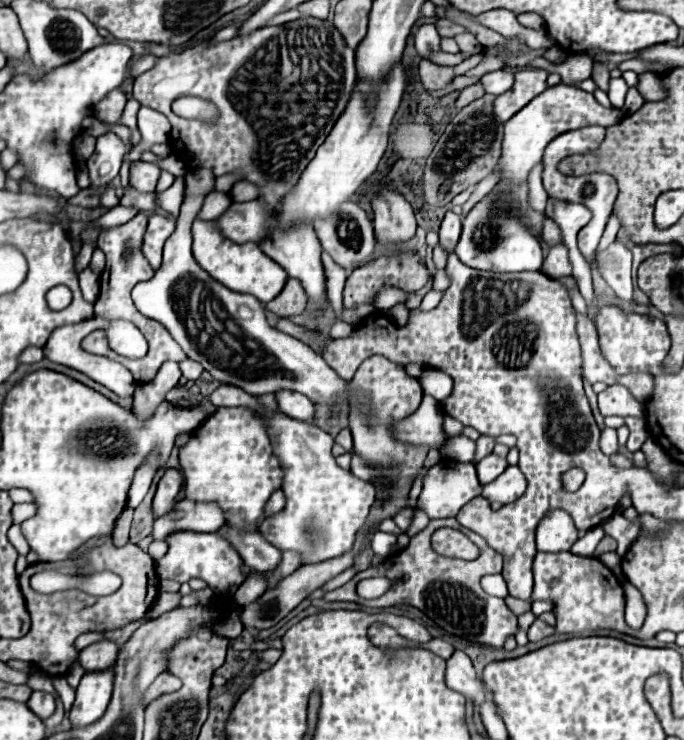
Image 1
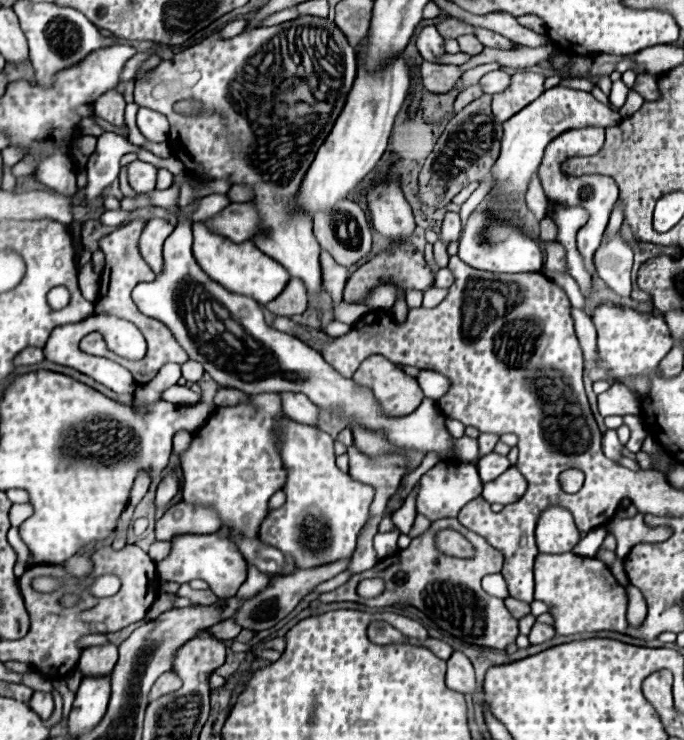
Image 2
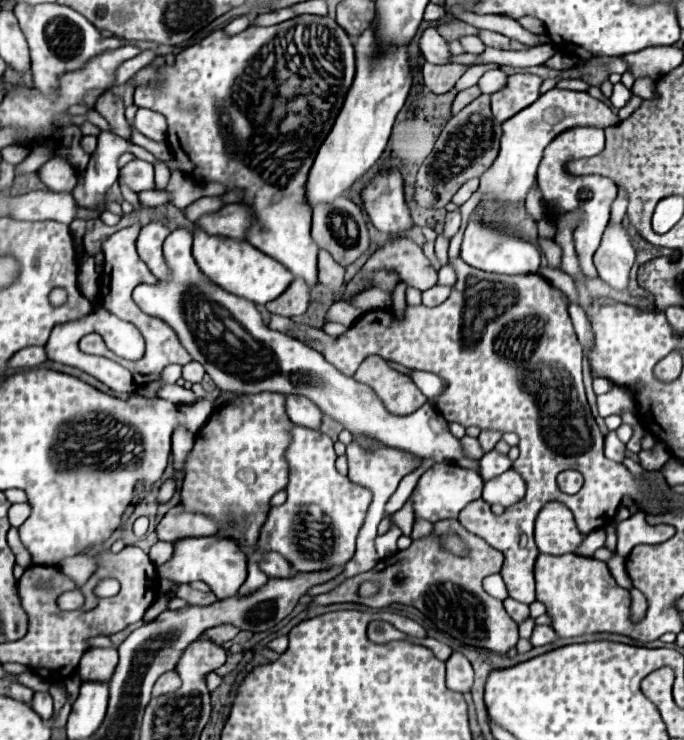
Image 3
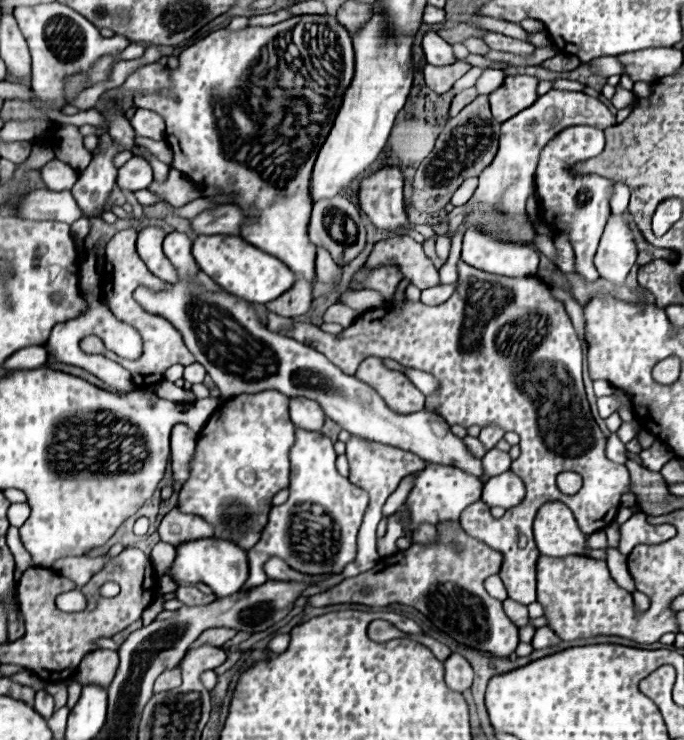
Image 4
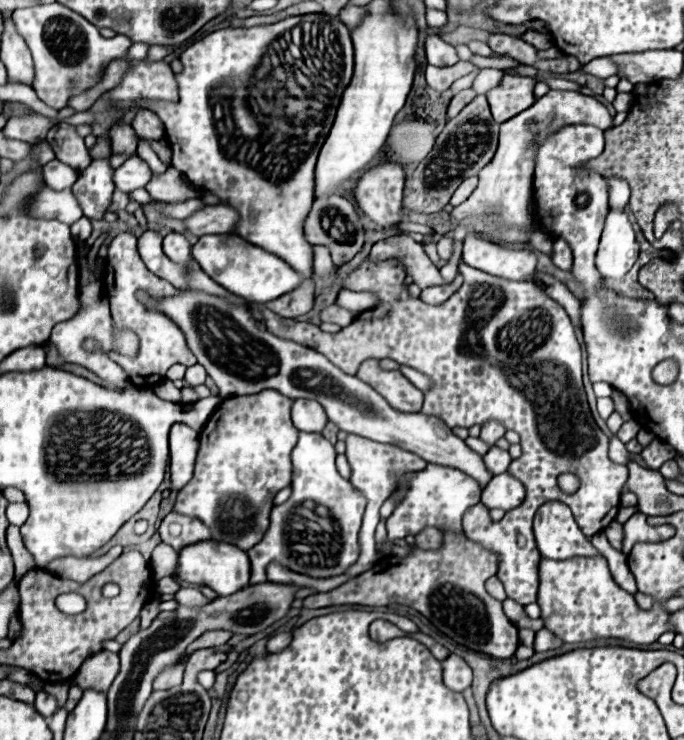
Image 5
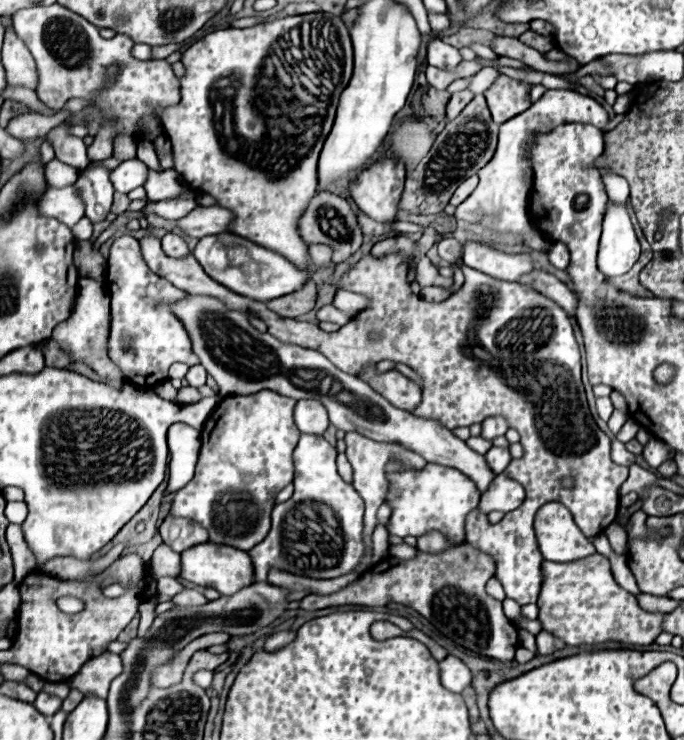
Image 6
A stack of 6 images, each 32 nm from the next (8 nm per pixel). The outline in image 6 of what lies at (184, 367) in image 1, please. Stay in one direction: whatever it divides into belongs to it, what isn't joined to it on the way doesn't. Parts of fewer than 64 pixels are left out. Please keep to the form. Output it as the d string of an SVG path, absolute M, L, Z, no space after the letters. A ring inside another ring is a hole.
M192 366L190 370L188 370L188 374L186 374L186 380L188 380L188 386L192 386L192 388L200 388L200 386L204 386L206 384L206 370L202 368L202 366Z

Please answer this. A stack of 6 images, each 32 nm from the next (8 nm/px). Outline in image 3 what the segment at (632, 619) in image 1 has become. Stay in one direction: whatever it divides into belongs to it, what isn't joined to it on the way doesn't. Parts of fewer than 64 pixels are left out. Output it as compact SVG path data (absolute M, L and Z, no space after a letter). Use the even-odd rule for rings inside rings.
M632 588L630 594L632 594L632 612L634 612L632 618L634 618L634 620L640 620L640 618L644 616L646 608L648 608L648 600L646 600L646 596L640 594L636 588Z

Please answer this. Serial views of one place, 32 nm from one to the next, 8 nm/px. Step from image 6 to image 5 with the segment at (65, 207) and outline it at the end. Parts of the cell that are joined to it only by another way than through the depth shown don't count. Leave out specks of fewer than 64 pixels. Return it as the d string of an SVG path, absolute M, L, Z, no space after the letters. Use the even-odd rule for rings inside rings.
M44 188L30 200L30 212L34 218L56 218L68 226L84 216L76 196L72 194L72 188L64 188L62 192Z

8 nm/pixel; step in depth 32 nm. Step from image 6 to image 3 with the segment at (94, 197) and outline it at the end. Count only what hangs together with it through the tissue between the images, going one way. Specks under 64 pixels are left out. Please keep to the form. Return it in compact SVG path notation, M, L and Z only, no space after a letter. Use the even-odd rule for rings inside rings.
M102 132L98 136L98 148L92 154L88 168L84 170L84 180L76 184L74 188L74 200L80 208L94 208L104 204L104 196L110 190L110 186L118 180L118 156L124 152L132 152L136 158L146 158L148 162L154 162L156 158L148 154L144 148L126 144L124 140L112 136L110 132Z

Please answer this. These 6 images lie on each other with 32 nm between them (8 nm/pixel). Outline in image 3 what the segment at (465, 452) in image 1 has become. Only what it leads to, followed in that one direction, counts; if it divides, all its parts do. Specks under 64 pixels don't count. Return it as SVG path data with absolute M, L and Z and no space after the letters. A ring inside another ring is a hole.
M464 436L460 442L462 442L462 446L464 446L464 452L466 452L466 456L468 456L468 458L476 458L476 460L480 460L480 458L484 456L484 452L480 450L482 446L478 444L478 438Z

